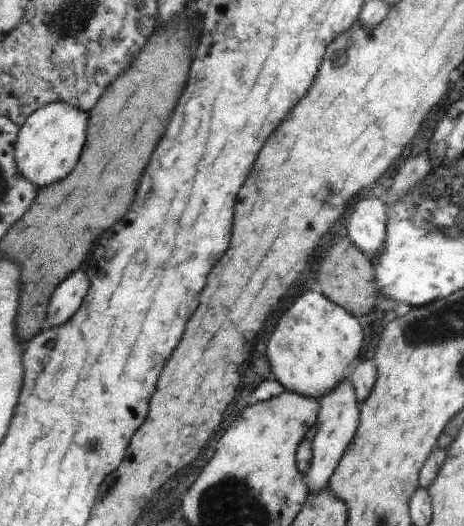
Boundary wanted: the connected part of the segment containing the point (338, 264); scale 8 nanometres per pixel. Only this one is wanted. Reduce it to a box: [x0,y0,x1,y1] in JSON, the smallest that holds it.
[318,238,381,316]

